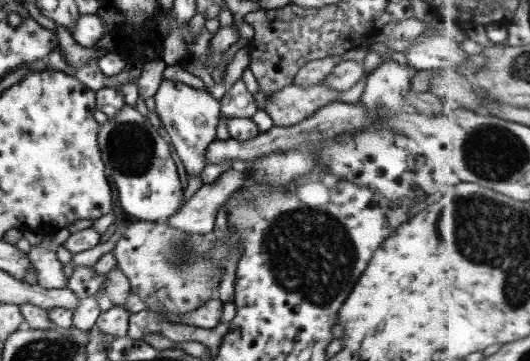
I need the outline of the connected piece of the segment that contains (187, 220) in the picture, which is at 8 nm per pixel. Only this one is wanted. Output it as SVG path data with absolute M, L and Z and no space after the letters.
M229 168L212 184L203 184L181 209L165 222L188 234L205 235L214 231L219 208L224 202L229 202L231 195L244 185L244 177L245 170Z

